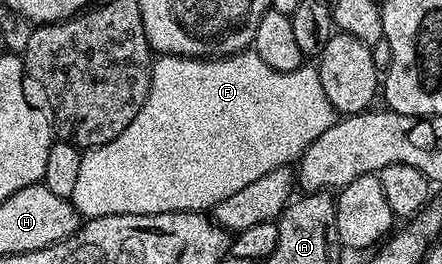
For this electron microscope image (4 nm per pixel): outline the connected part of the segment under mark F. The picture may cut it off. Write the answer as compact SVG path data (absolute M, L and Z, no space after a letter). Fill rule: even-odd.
M246 49L239 55L227 55L224 57L210 57L198 59L196 57L182 57L179 55L161 55L154 62L151 85L147 93L147 101L143 101L143 109L135 113L135 121L115 137L115 141L107 141L102 147L88 148L82 154L79 165L79 178L75 184L75 193L71 200L73 208L86 220L99 217L111 217L112 215L154 215L155 213L171 213L172 211L199 211L208 212L223 197L231 197L231 193L239 193L251 181L259 181L267 173L271 173L277 167L284 167L300 159L301 155L339 118L334 111L331 101L327 99L327 93L323 93L323 81L319 81L319 73L316 66L303 65L291 73L283 73L279 69L271 69L266 65L263 57L259 57L252 49Z

